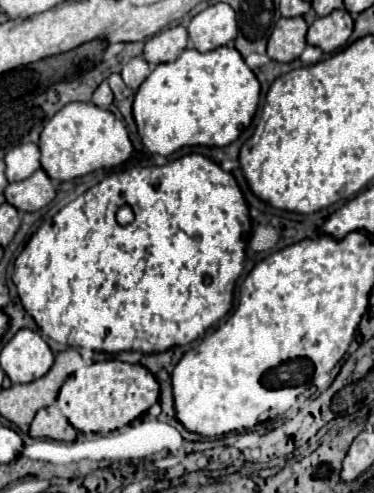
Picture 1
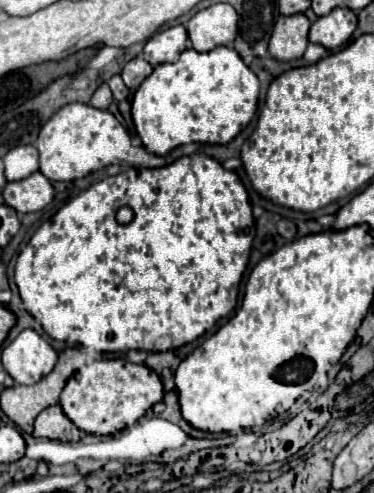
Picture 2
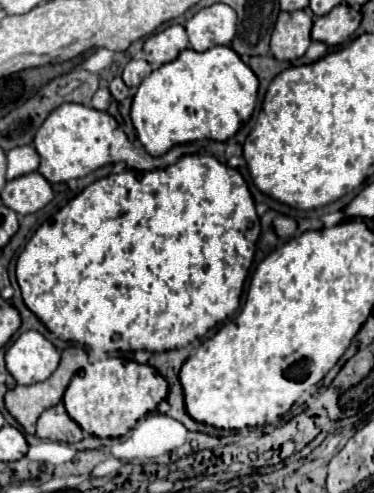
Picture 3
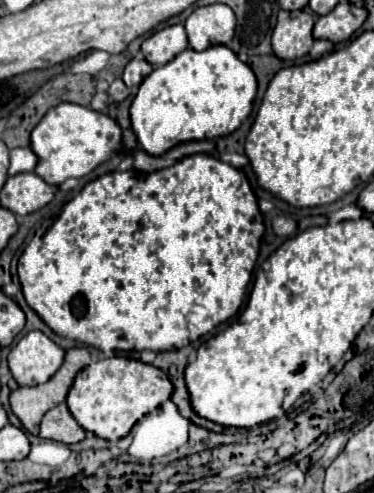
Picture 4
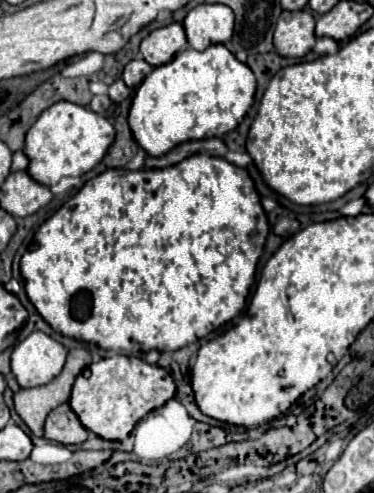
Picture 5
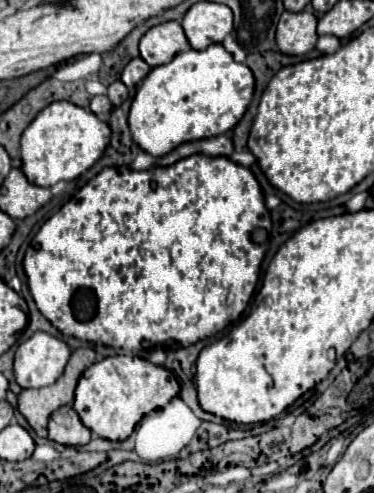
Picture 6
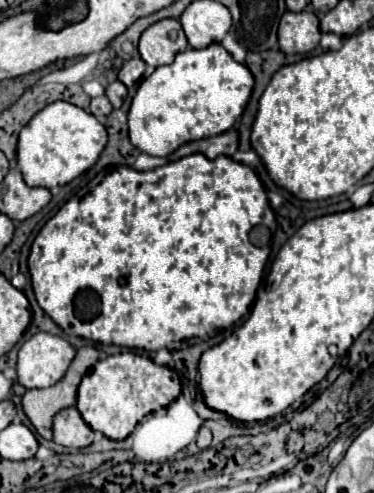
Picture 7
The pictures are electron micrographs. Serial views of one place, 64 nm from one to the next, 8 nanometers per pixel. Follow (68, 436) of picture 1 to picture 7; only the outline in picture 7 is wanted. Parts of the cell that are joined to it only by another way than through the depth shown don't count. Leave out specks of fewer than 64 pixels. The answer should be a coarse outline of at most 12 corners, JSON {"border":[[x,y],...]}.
{"border":[[76,406],[54,418],[54,442],[82,450],[94,430]]}

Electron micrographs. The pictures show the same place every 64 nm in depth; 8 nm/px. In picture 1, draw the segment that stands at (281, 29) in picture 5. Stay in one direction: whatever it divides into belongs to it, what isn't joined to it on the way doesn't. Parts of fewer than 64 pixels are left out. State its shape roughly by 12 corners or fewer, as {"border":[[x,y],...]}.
{"border":[[302,16],[280,18],[268,38],[268,56],[292,62],[306,48]]}

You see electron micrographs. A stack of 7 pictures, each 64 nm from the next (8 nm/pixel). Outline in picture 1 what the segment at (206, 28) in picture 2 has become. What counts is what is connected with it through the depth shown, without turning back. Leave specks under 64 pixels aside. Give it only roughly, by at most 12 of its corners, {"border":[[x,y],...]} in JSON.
{"border":[[212,4],[188,24],[198,52],[234,42],[236,12]]}

